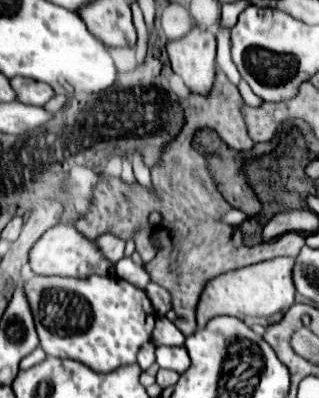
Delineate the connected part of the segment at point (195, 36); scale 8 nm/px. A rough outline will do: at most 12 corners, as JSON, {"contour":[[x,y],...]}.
{"contour":[[192,27],[168,41],[172,71],[194,93],[216,73],[216,37]]}

